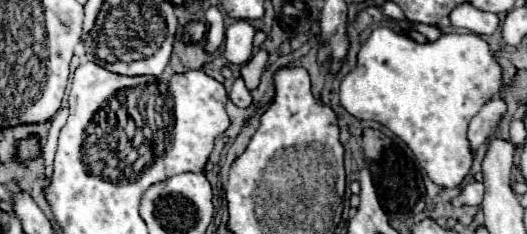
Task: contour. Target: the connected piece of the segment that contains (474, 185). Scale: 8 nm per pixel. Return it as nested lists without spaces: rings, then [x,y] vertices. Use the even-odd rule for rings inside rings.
[[[471,182],[465,186],[465,190],[453,200],[455,206],[459,204],[481,204],[481,198],[485,194],[485,186],[483,182]]]

